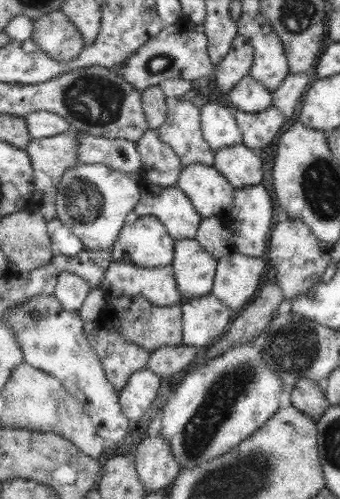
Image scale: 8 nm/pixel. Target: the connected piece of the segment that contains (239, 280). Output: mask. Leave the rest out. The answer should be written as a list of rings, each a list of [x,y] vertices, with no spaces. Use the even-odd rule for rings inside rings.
[[[238,252],[217,259],[211,294],[231,310],[239,311],[251,302],[265,274],[263,258],[245,256]]]

